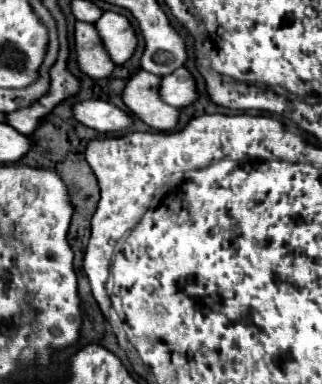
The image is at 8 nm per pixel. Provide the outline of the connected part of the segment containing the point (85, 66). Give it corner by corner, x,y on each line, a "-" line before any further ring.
78,21
74,25
74,53
78,69
92,79
104,79
116,67
110,63
110,57
106,55
106,49
102,47
98,33
90,23

